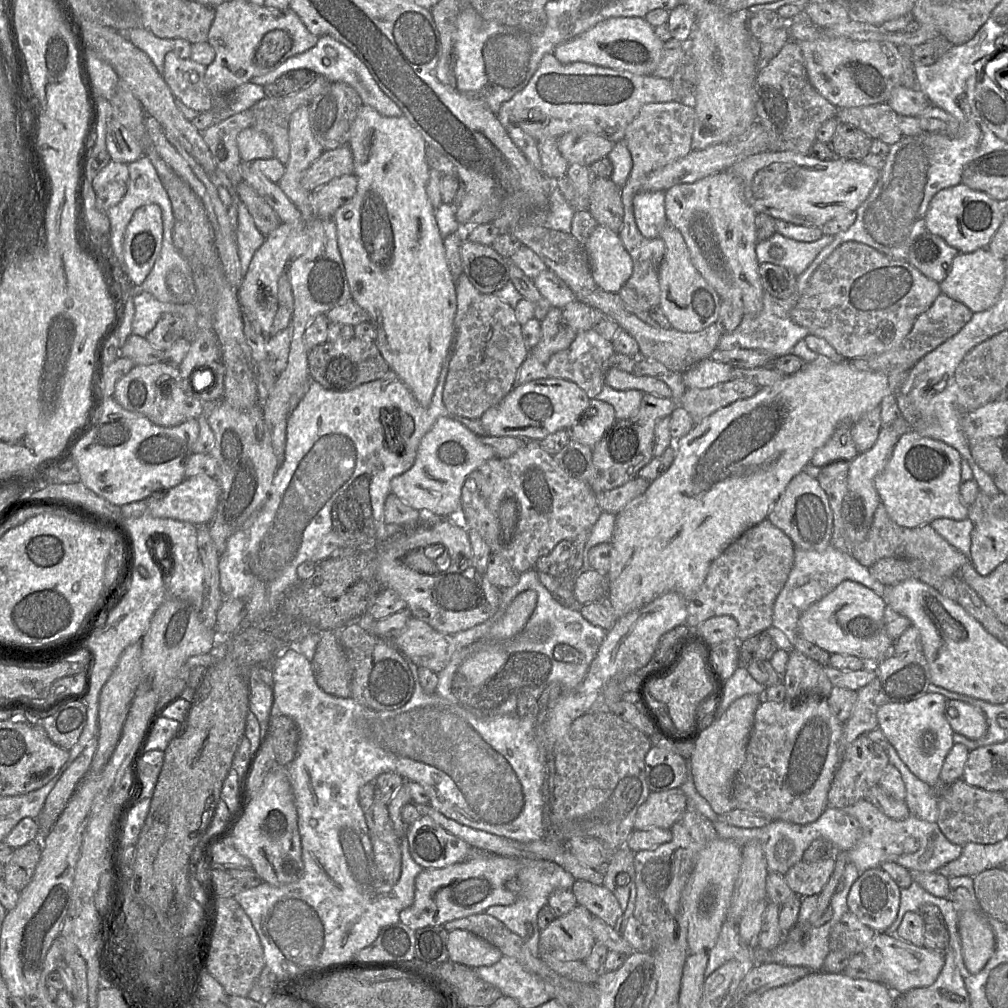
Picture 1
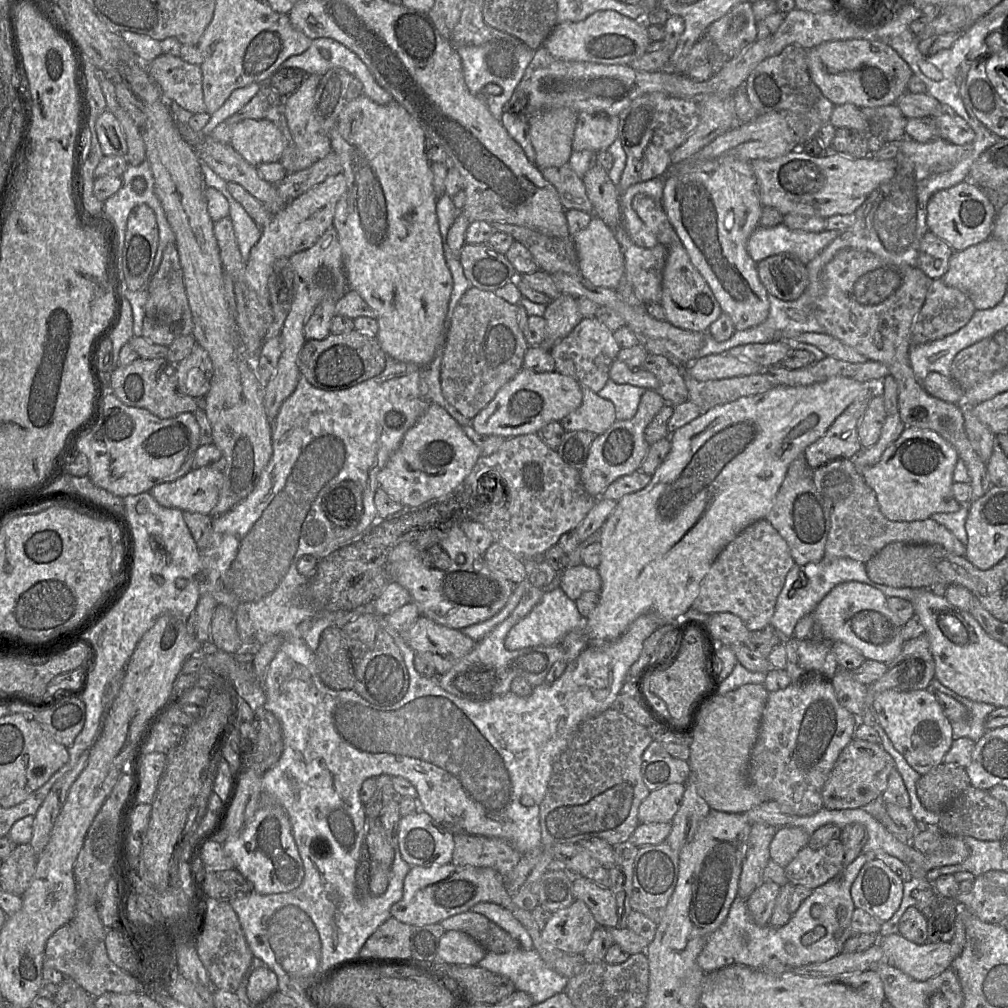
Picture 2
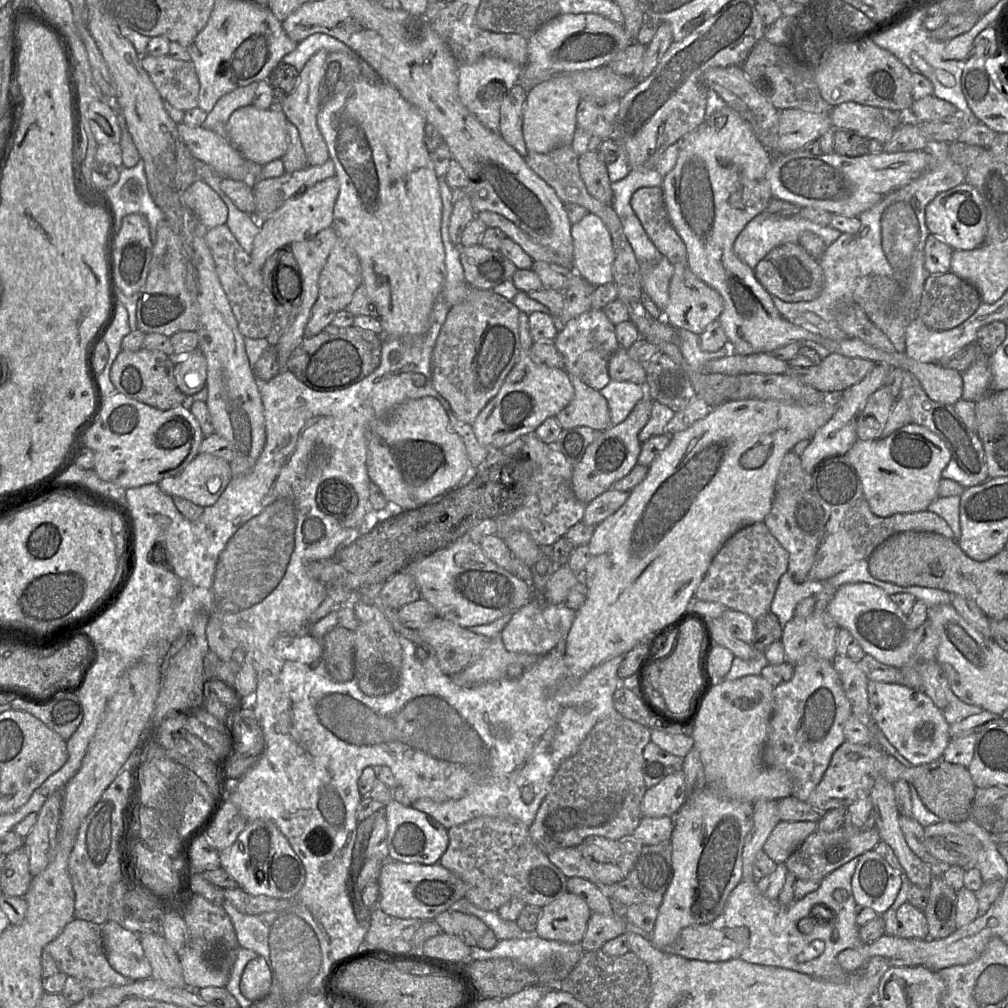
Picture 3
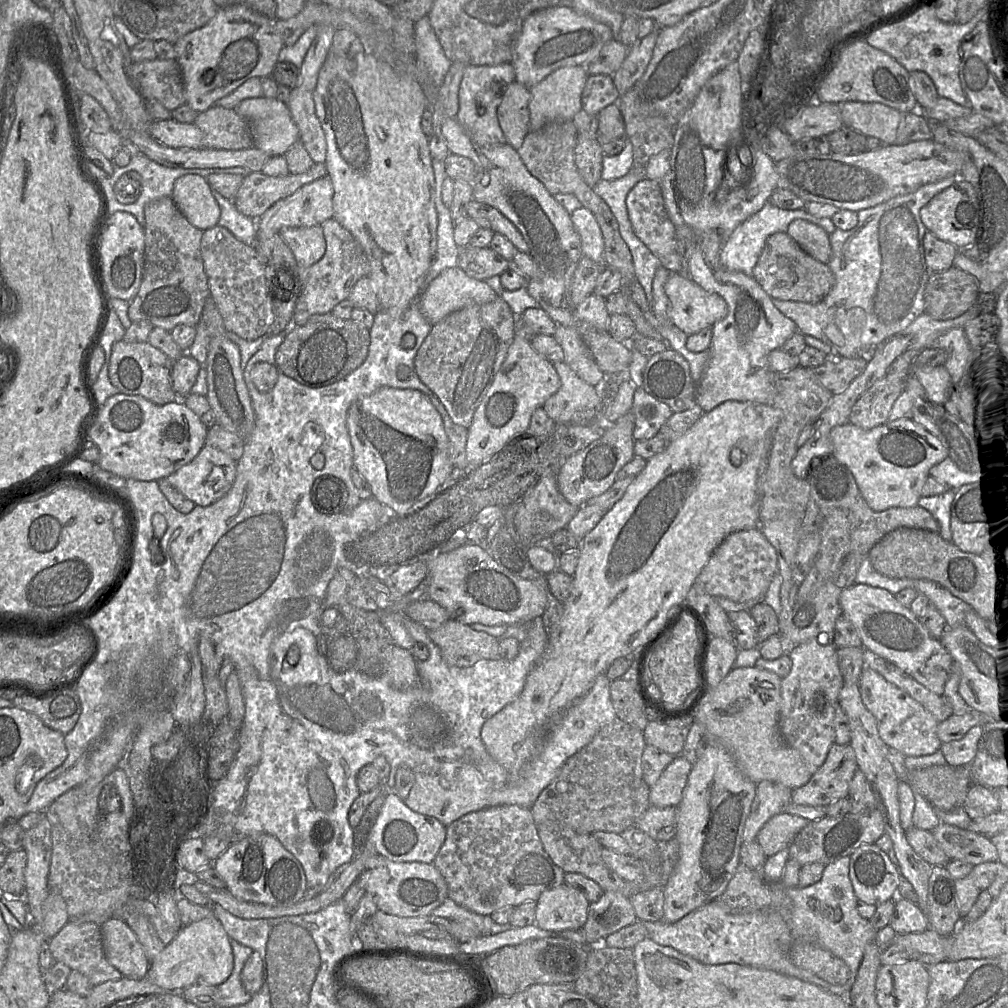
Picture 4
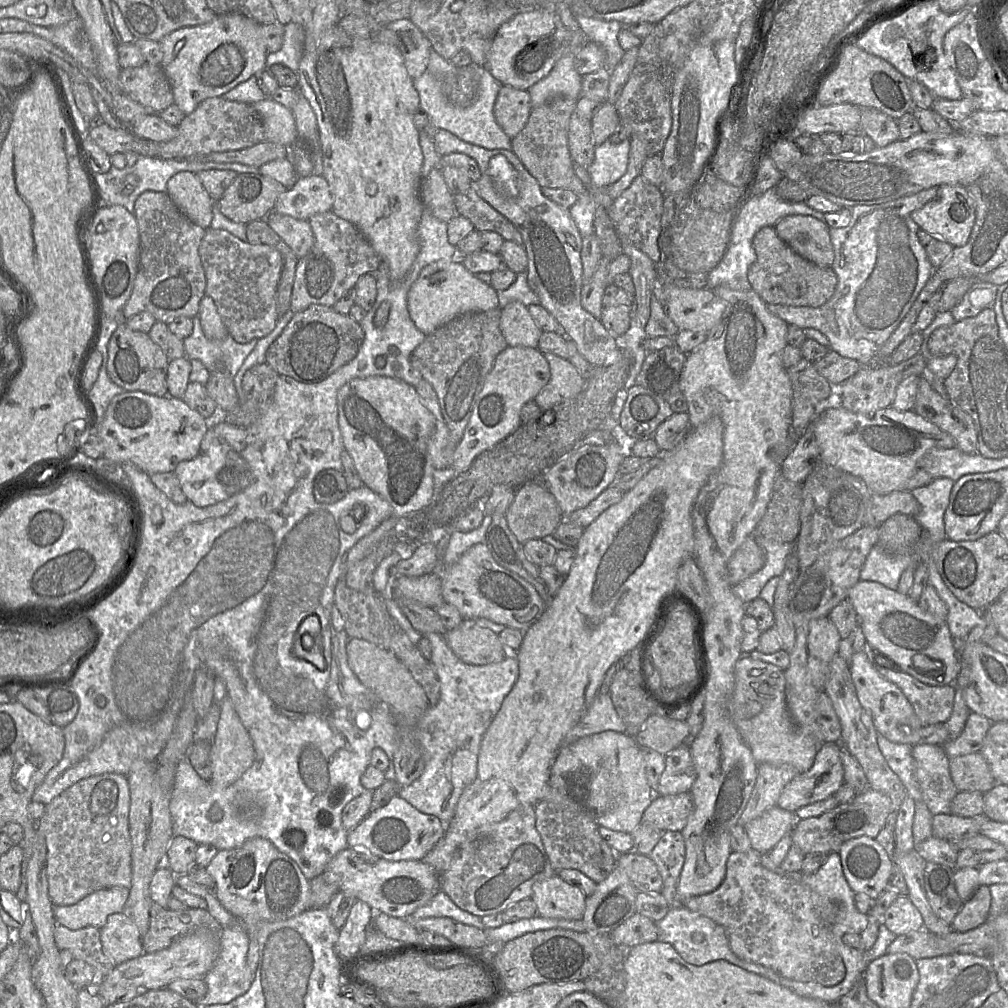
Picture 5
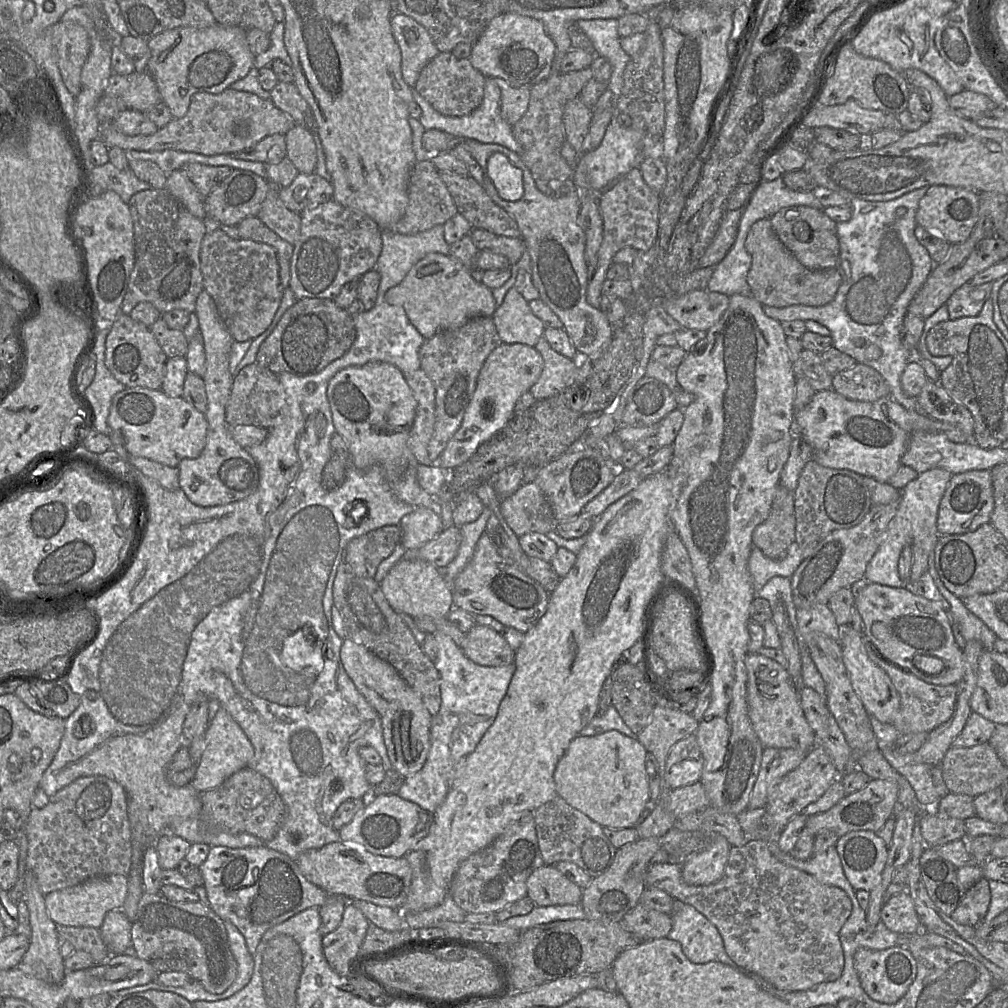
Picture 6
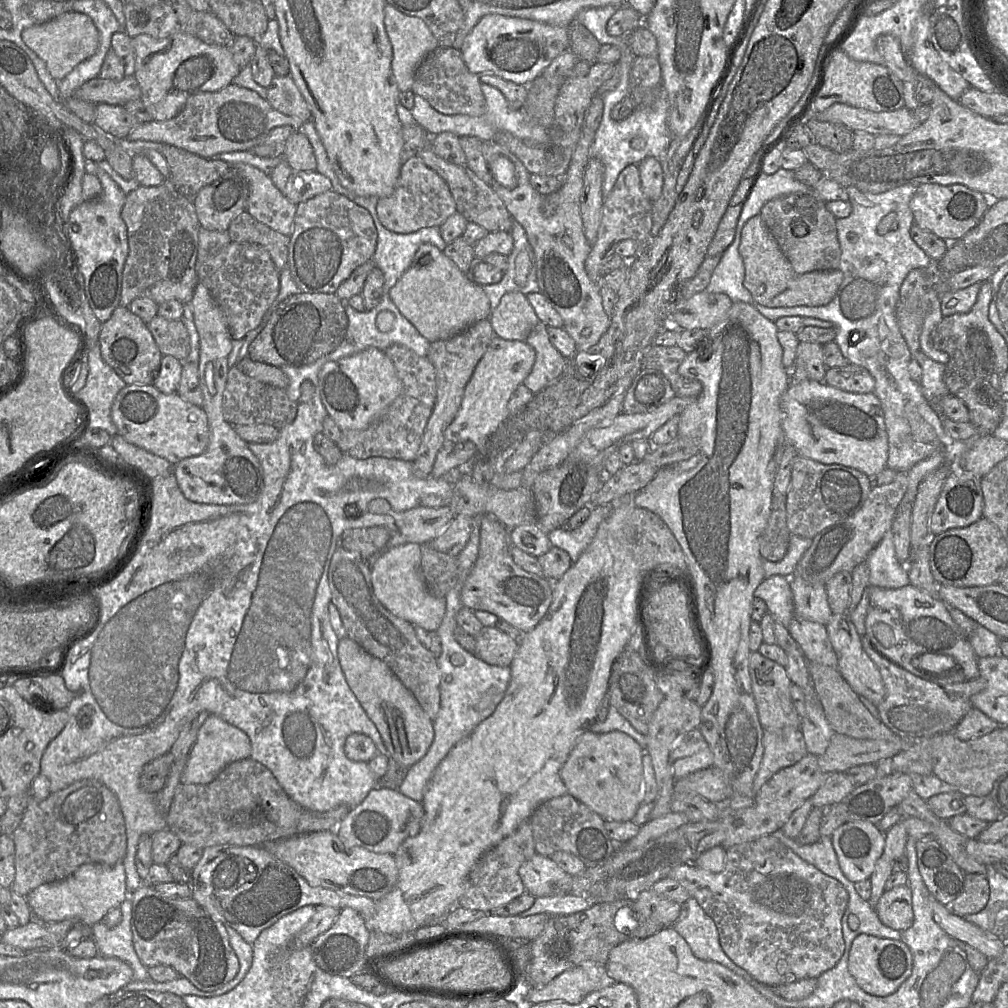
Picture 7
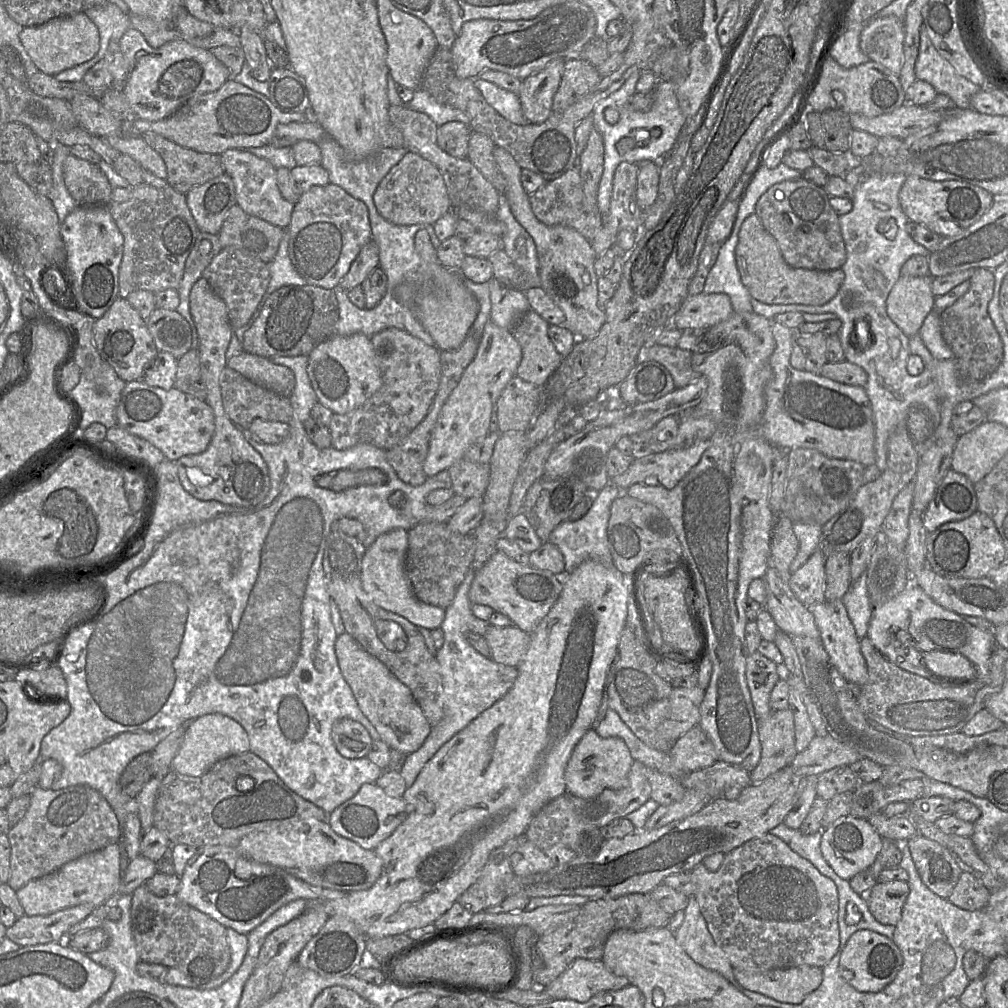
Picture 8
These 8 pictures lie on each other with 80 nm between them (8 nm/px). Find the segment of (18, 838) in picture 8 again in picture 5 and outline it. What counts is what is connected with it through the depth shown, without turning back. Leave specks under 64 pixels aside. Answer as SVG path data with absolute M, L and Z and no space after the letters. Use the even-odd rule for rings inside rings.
M118 773L82 779L46 805L37 825L47 845L48 894L53 906L76 904L102 889L130 889L132 844L129 811L129 782L126 775Z

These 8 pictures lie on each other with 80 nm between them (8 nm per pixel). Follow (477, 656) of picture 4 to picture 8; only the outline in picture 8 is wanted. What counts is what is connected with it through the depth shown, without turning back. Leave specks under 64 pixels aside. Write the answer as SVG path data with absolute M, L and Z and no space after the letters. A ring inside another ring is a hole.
M489 625L483 636L491 650L491 659L499 664L517 667L530 645L530 634L516 626L496 627Z

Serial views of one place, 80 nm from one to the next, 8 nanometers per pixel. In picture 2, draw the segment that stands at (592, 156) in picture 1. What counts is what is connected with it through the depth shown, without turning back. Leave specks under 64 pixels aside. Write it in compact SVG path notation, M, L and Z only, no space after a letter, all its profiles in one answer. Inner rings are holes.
M578 113L572 140L572 151L608 150L618 138L618 117Z

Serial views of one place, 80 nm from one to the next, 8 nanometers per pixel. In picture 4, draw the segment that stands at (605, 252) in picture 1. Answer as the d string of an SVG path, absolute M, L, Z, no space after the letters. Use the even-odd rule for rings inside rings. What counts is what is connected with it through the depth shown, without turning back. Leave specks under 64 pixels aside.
M582 206L570 218L581 239L582 255L603 264L604 241L594 214Z

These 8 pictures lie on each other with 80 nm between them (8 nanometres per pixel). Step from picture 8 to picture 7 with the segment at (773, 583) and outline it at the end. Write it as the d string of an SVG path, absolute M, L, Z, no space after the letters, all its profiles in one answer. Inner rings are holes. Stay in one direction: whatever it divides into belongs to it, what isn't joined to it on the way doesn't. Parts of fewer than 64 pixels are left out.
M794 615L788 631L806 659L838 669L837 656L824 625Z

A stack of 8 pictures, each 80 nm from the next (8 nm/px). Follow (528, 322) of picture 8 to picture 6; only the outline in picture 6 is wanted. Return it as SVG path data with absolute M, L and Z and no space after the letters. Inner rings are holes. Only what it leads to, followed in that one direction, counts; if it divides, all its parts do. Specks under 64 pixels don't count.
M544 336L539 339L535 348L543 358L544 367L529 392L536 400L543 400L554 396L573 383L576 379L578 362L553 350Z

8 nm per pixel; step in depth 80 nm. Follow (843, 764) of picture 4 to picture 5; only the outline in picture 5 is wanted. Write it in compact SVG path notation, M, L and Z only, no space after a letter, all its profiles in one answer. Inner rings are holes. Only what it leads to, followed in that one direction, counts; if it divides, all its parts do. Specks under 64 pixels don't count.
M834 742L823 743L812 767L797 775L784 787L776 806L796 812L799 808L825 800L844 783L844 770L840 746Z

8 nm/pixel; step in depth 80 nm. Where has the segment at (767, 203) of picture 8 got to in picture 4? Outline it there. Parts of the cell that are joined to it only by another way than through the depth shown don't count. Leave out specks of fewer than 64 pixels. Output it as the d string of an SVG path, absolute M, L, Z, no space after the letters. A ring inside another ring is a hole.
M796 219L789 224L786 234L811 257L823 264L829 263L832 255L830 239L823 228L807 220Z

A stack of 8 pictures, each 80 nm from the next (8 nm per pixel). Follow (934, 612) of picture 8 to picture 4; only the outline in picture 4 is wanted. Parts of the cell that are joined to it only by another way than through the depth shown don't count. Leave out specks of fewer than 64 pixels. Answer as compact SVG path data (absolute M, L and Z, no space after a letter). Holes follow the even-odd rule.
M855 583L840 595L842 613L857 629L862 646L914 678L937 695L944 694L953 659L940 640L933 638L910 608L901 605L889 591Z

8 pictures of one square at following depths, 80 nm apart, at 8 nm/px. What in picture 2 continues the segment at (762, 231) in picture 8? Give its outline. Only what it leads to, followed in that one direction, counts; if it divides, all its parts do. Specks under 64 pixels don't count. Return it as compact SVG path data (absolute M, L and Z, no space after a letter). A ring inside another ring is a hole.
M781 253L757 263L757 272L767 292L783 301L797 300L809 285L807 265Z

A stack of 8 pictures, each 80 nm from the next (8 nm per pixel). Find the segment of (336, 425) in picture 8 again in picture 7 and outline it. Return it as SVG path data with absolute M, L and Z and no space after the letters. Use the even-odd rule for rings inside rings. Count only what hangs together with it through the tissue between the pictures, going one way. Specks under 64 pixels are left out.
M394 344L384 351L392 361L402 383L400 395L386 414L364 430L342 430L336 445L344 455L358 459L370 457L396 458L413 462L419 452L437 394L436 373L426 356L419 356L407 347Z

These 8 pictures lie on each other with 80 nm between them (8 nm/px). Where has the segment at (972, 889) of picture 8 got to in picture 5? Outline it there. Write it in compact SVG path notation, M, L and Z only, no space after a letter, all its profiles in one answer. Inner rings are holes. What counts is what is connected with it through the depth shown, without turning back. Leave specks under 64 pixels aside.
M979 885L969 900L962 904L951 926L953 931L965 933L989 918L991 894L989 886Z

